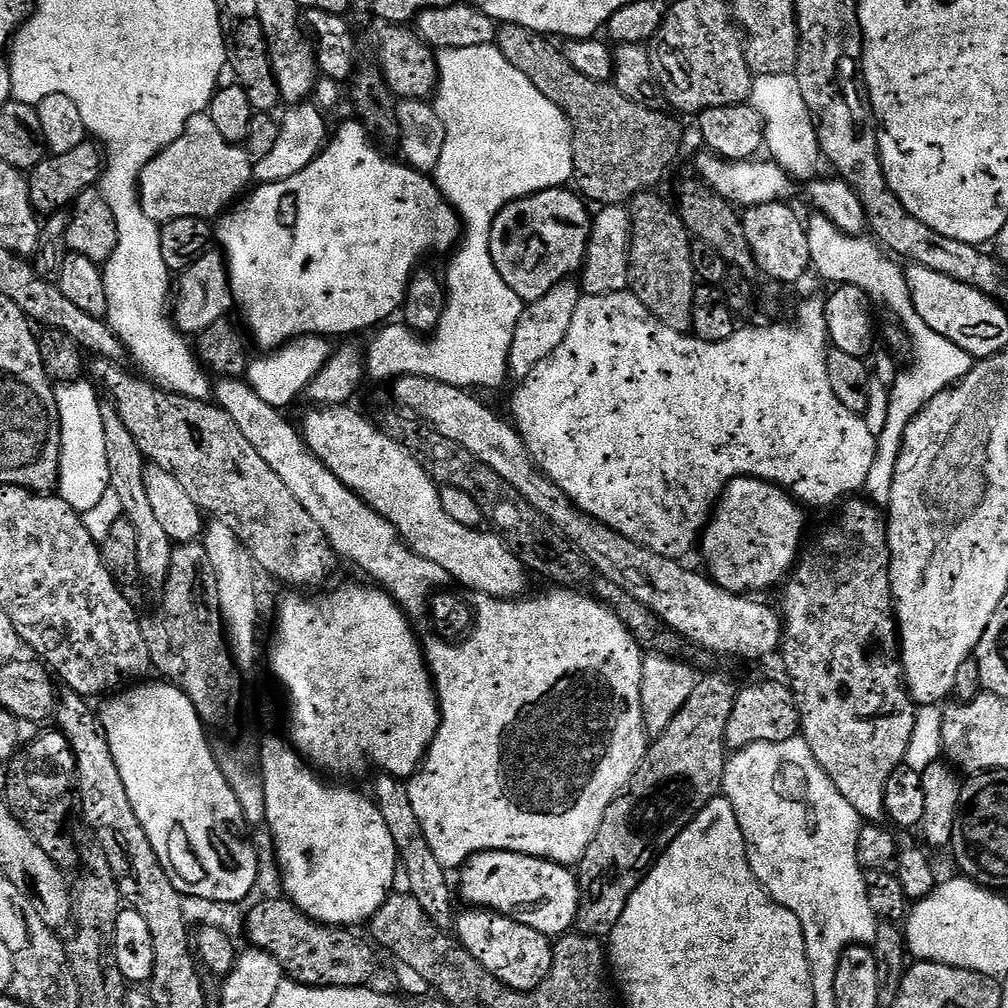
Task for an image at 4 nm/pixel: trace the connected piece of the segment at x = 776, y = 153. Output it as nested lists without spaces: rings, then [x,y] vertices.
[[[795,75],[755,77],[752,81],[750,103],[753,108],[760,109],[760,117],[764,120],[766,152],[772,155],[769,157],[782,171],[787,172],[789,177],[797,181],[807,181],[813,175],[812,167],[818,162],[821,163],[822,157],[816,127],[812,125],[812,115],[802,98],[802,90],[798,90]]]

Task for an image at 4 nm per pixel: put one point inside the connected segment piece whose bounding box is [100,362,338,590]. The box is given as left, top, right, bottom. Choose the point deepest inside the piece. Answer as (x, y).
(199, 445)

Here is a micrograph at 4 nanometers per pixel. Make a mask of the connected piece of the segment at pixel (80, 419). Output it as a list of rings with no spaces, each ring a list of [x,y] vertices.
[[[81,378],[75,384],[61,384],[54,392],[54,416],[58,421],[60,473],[58,495],[78,513],[92,510],[102,494],[109,490],[110,470],[106,458],[102,405],[96,401],[96,392]]]

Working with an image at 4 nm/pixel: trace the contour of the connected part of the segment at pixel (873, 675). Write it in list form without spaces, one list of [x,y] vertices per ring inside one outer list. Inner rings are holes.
[[[860,498],[845,499],[839,505],[839,508],[841,508],[840,513],[836,516],[836,521],[833,524],[826,525],[812,541],[810,541],[811,539],[807,541],[806,547],[799,553],[790,573],[790,579],[783,585],[783,588],[785,588],[784,616],[782,615],[782,653],[784,652],[784,668],[788,671],[789,676],[787,679],[790,681],[792,694],[796,698],[796,709],[800,711],[802,738],[810,746],[810,750],[816,761],[820,763],[822,771],[834,782],[834,786],[838,786],[842,798],[846,798],[846,802],[850,802],[850,806],[854,806],[854,810],[868,814],[868,812],[883,813],[885,811],[884,790],[892,773],[904,764],[904,755],[910,744],[910,734],[914,732],[917,705],[908,695],[900,663],[898,625],[894,615],[892,583],[888,573],[890,557],[888,554],[886,516],[877,505],[867,499],[864,499],[865,501],[856,499]]]

